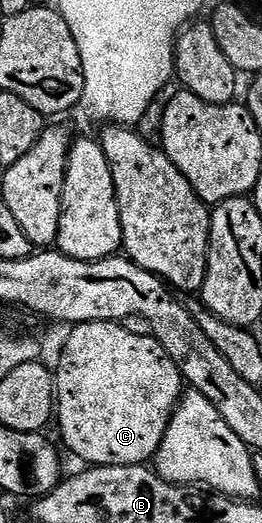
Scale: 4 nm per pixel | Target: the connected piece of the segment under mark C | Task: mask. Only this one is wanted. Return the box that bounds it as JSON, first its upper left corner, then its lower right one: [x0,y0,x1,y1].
[55,322,183,467]

